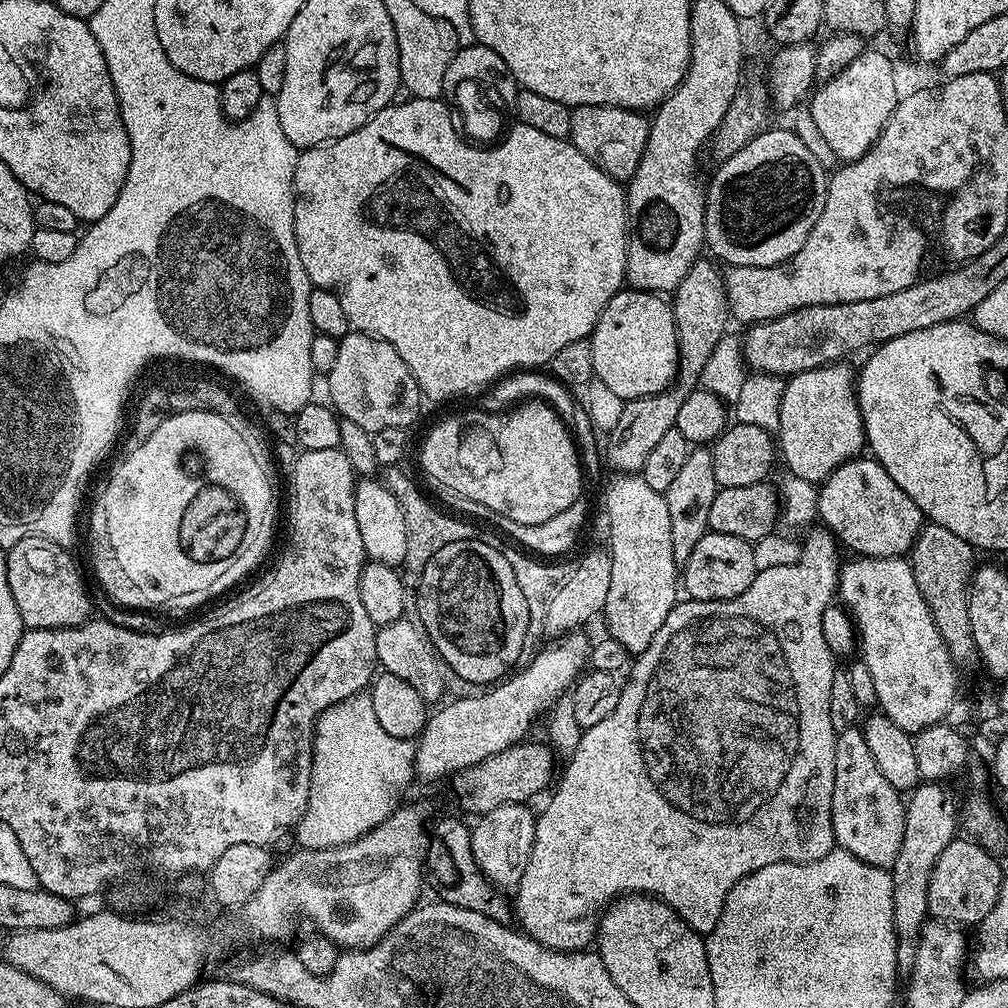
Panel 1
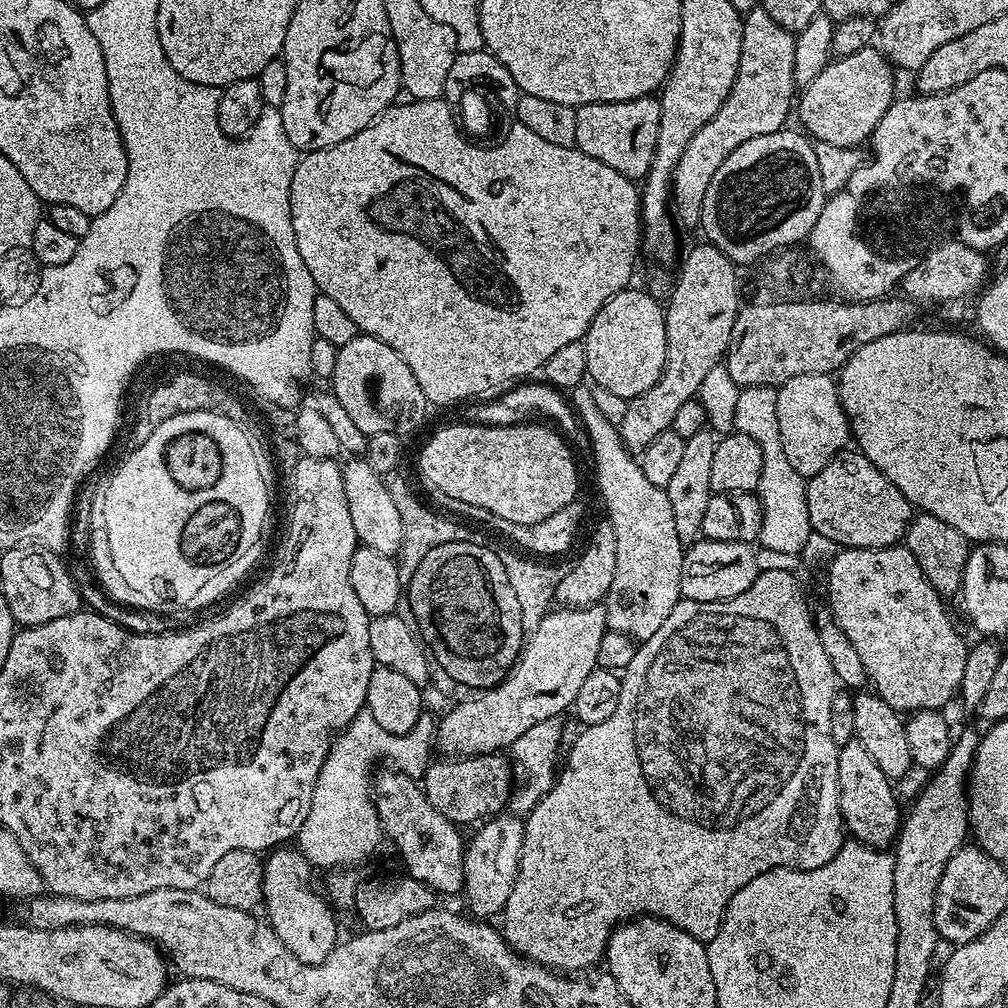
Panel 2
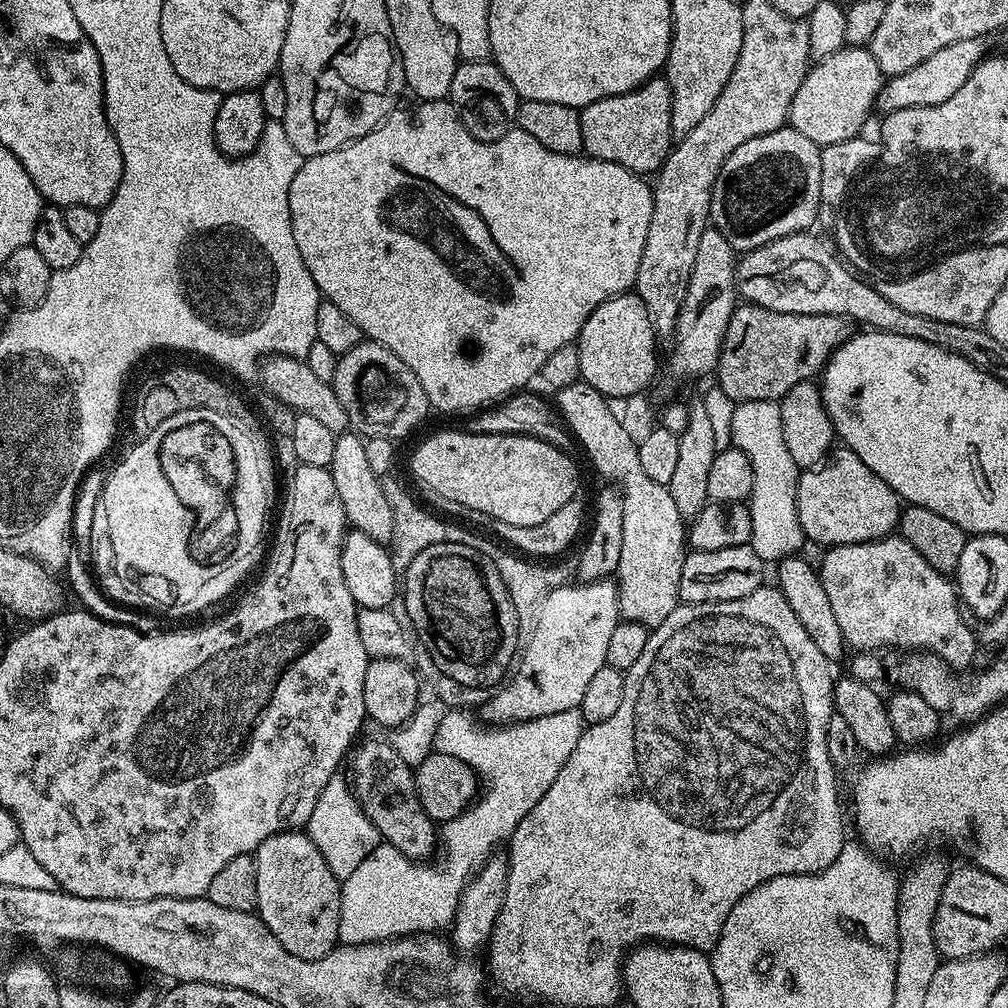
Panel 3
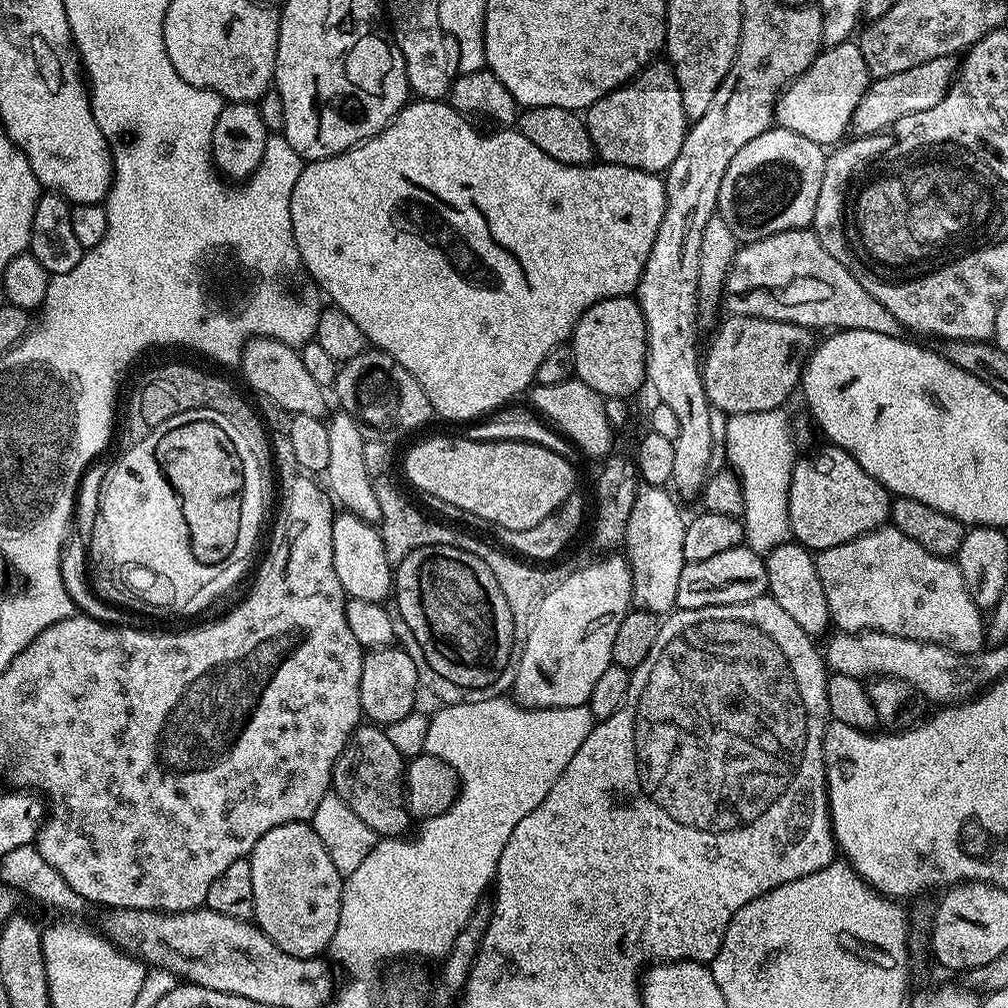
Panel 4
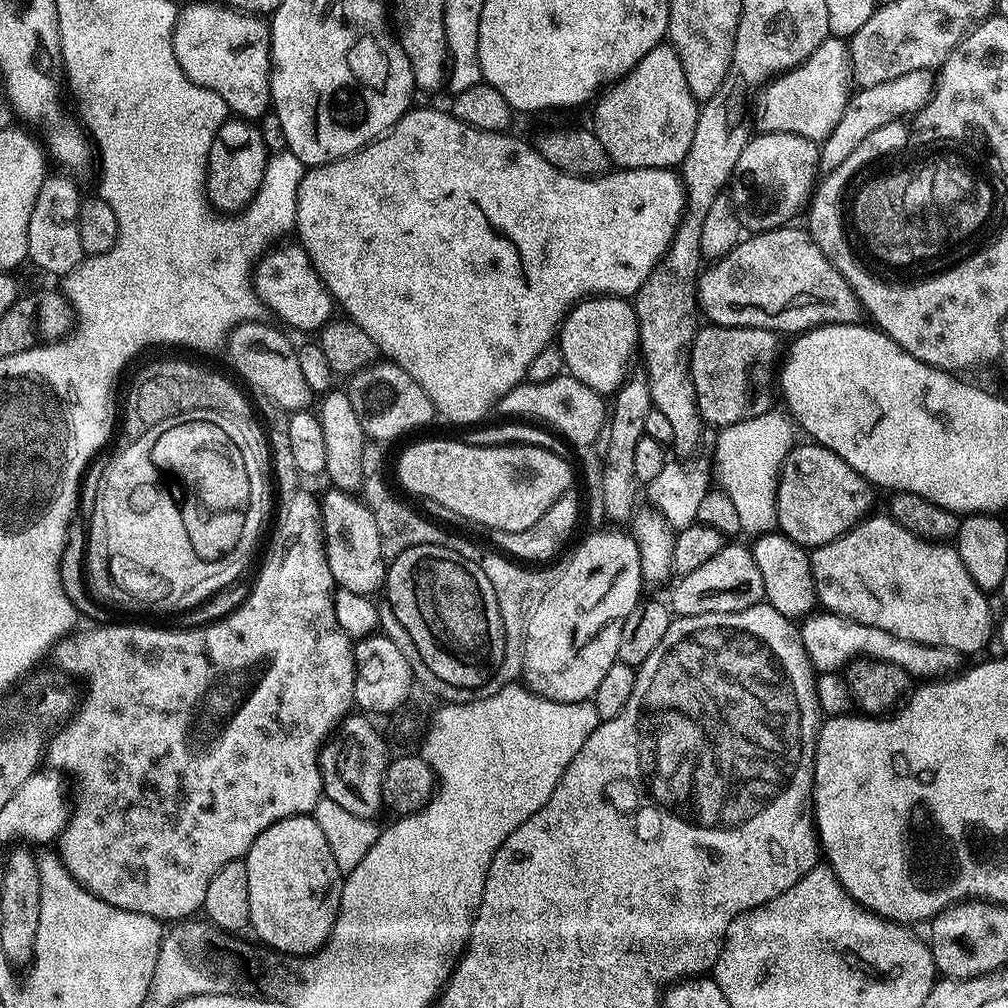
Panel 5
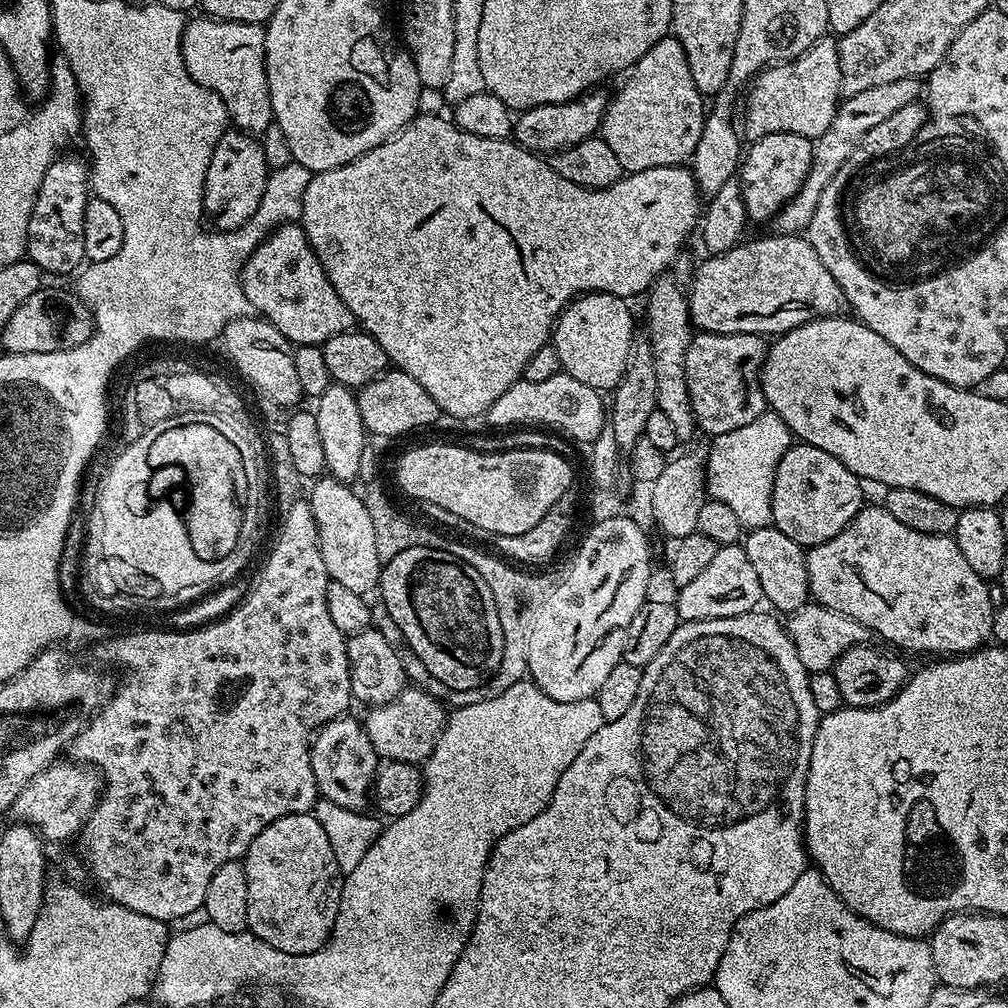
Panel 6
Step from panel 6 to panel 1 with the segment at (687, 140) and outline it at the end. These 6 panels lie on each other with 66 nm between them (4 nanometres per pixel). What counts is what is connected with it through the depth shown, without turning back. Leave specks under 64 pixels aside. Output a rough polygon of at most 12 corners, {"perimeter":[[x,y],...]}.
{"perimeter":[[577,104],[568,139],[621,182],[642,162],[649,117]]}

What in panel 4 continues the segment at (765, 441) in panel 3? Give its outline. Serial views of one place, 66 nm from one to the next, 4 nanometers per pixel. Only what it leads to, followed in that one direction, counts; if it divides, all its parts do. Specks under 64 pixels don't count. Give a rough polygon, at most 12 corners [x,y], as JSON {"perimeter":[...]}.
{"perimeter":[[784,408],[734,414],[724,455],[740,477],[744,539],[789,543],[798,459]]}

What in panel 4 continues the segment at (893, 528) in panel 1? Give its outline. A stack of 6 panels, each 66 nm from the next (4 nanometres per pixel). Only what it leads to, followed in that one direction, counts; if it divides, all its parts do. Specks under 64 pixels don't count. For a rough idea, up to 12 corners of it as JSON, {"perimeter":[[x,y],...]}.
{"perimeter":[[846,450],[801,455],[791,539],[813,553],[889,523],[893,497]]}

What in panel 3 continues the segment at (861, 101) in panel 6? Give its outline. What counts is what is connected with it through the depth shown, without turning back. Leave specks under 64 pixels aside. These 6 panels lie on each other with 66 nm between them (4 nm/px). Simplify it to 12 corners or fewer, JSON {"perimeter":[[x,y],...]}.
{"perimeter":[[983,36],[887,77],[875,111],[938,106],[989,55]]}

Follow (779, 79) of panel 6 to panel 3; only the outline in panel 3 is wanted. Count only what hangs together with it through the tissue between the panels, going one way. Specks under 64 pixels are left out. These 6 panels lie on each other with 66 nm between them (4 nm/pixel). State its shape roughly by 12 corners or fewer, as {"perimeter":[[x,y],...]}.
{"perimeter":[[867,47],[809,67],[788,124],[817,146],[865,131],[885,79]]}

